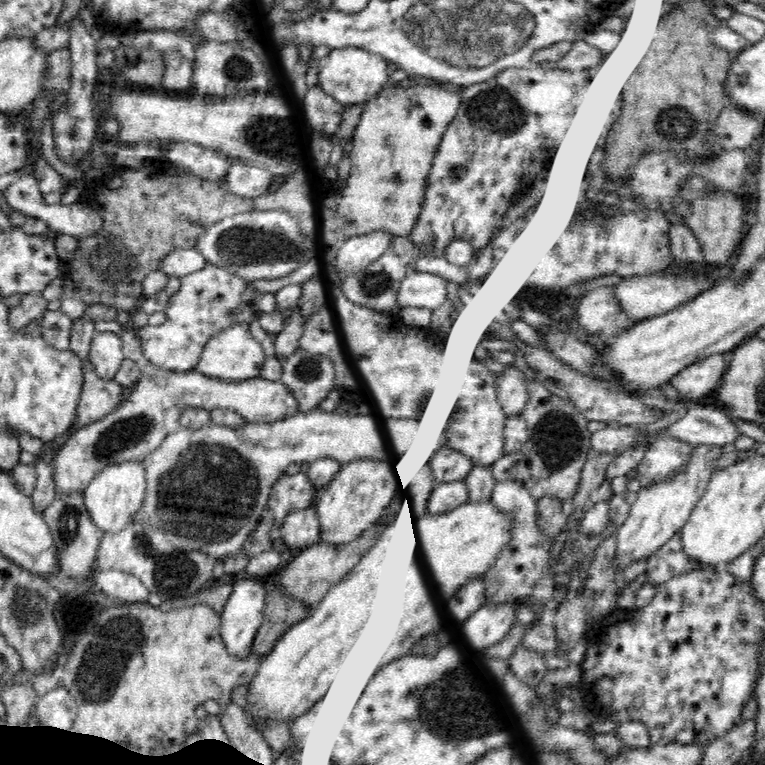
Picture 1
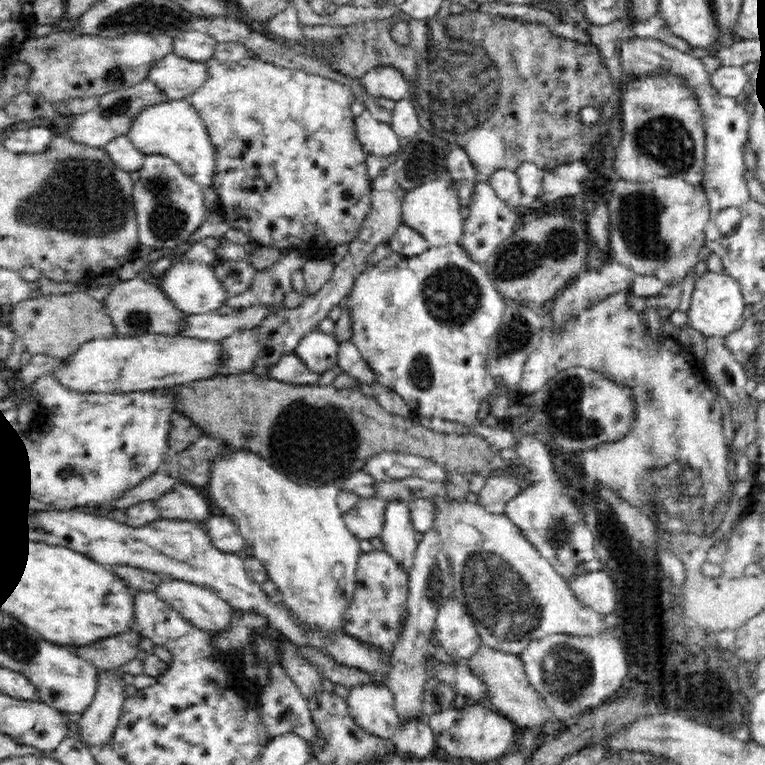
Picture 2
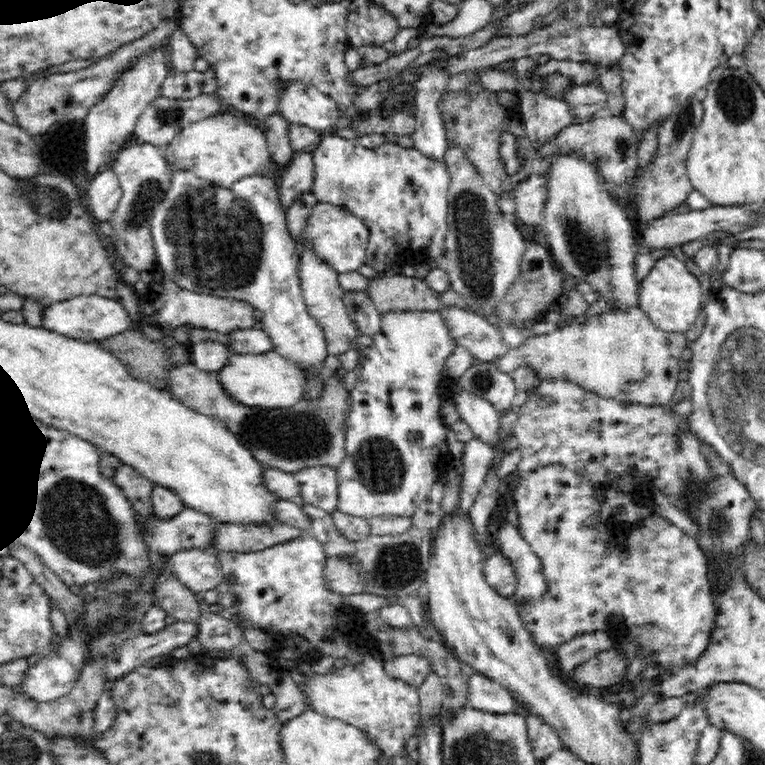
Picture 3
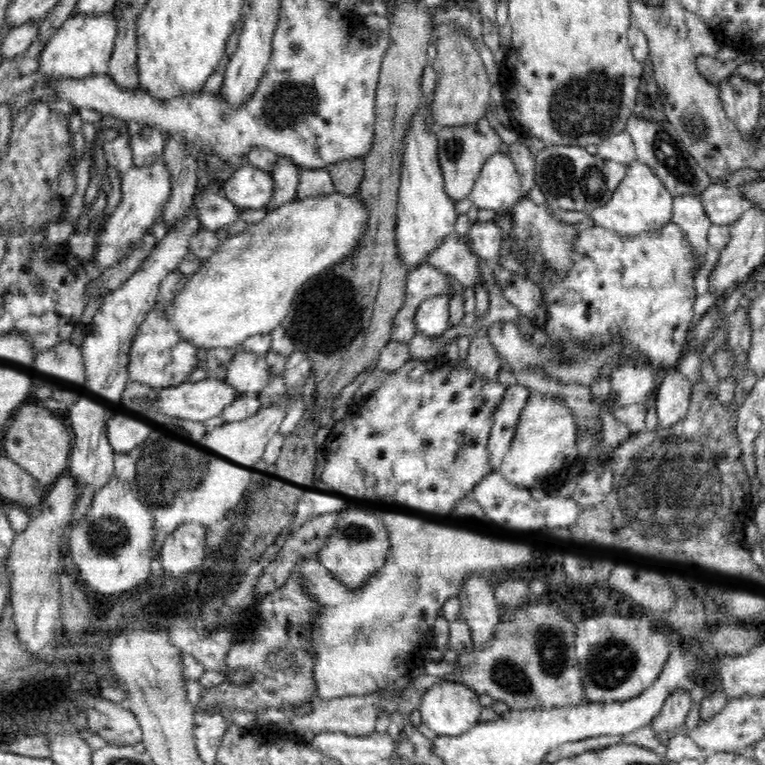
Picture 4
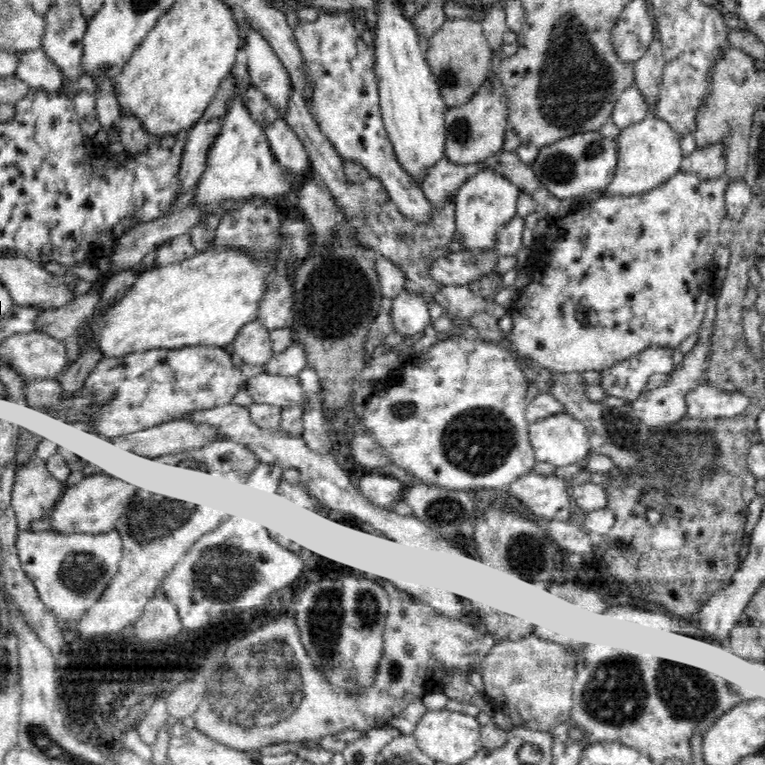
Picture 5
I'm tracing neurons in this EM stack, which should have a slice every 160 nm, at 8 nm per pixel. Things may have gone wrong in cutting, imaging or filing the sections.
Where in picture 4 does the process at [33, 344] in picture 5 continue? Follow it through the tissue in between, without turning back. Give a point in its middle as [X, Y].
[63, 370]

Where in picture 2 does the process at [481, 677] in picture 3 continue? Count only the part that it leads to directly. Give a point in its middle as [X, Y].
[454, 627]

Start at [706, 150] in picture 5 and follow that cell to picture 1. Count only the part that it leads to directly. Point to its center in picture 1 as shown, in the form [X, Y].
[151, 407]

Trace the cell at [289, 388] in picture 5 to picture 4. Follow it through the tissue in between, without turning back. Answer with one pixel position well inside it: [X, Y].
[200, 402]

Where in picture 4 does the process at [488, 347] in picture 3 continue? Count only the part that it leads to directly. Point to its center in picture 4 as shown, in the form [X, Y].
[359, 547]

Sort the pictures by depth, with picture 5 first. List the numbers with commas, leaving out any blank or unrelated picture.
5, 2, 4, 1, 3

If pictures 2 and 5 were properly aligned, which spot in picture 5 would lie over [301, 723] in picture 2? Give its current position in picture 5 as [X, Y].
[46, 289]

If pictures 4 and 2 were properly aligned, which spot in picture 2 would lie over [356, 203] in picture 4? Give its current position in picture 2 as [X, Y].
[195, 425]

